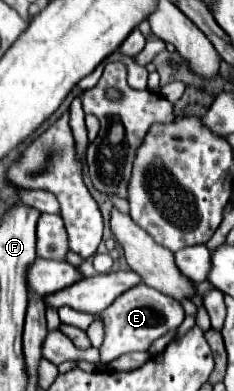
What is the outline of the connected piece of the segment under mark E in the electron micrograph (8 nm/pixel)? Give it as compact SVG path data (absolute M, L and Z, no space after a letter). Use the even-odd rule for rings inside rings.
M141 284L141 286L135 286L133 290L121 294L101 314L87 314L87 312L71 310L69 306L61 306L59 308L59 318L61 318L61 322L73 324L73 326L77 326L84 331L87 330L93 320L101 320L105 324L105 340L99 348L100 362L107 365L111 360L115 360L123 354L147 350L153 344L153 340L167 334L169 330L179 328L179 324L183 322L183 308L175 298L169 298L167 294L161 294L161 292Z

